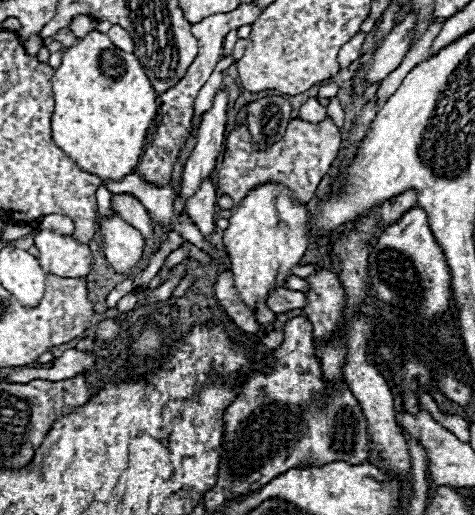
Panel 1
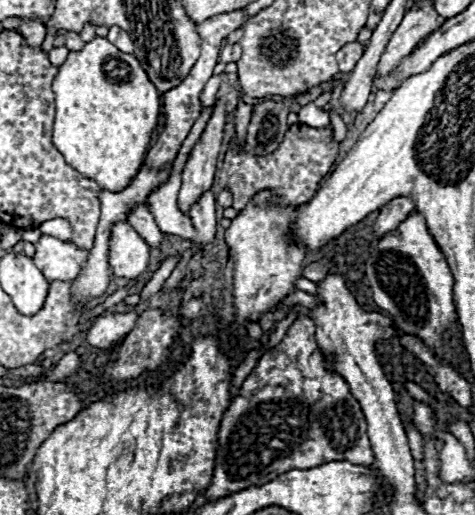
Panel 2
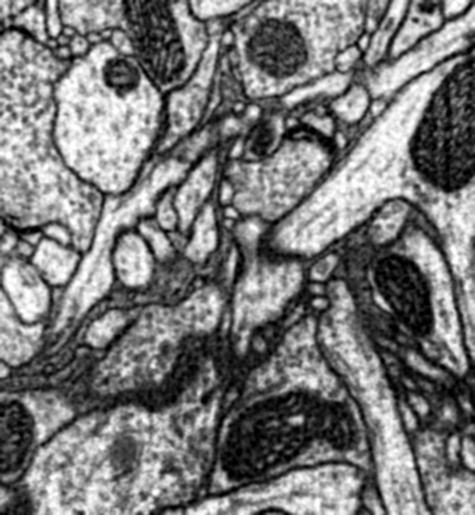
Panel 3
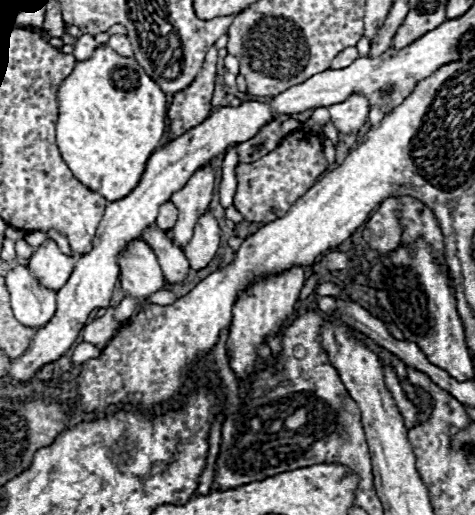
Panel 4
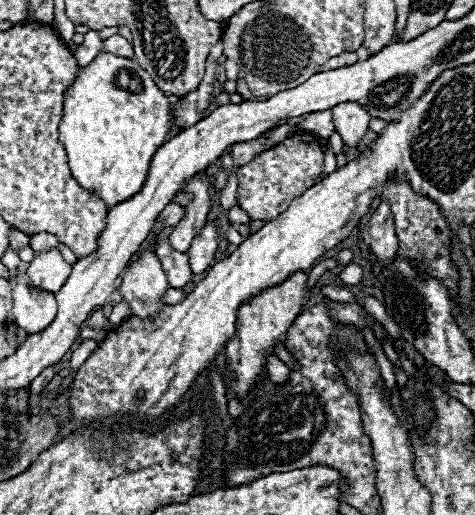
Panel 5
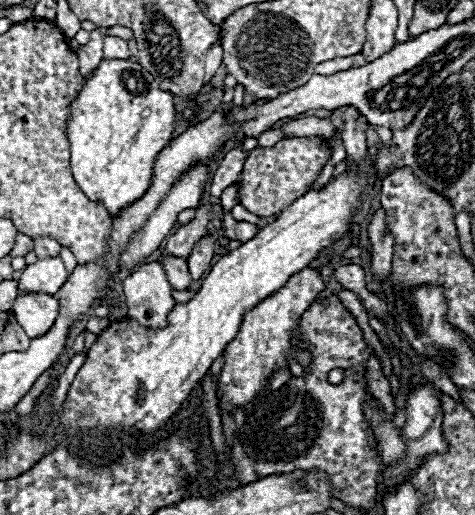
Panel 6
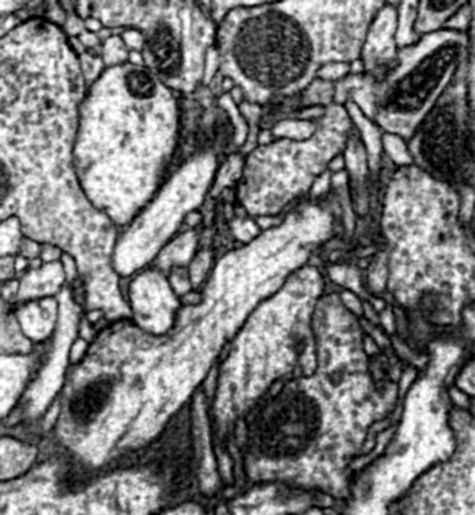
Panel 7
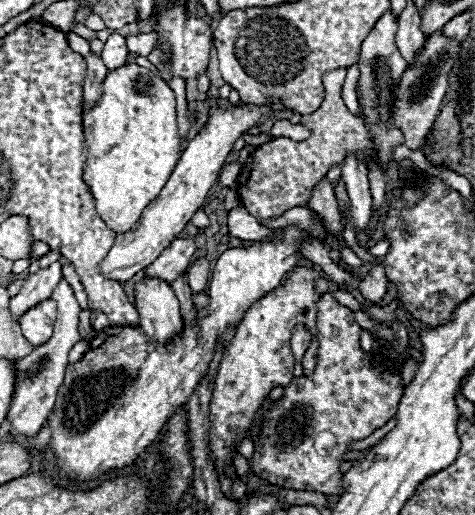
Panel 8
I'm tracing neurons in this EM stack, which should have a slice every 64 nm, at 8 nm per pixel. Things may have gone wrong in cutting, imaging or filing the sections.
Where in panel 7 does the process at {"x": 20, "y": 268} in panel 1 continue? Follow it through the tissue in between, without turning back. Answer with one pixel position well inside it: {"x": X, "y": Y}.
{"x": 37, "y": 319}

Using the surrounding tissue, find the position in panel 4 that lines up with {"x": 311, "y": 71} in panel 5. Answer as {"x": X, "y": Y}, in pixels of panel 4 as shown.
{"x": 311, "y": 71}

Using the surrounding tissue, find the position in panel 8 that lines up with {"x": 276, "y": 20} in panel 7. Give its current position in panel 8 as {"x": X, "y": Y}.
{"x": 276, "y": 20}

